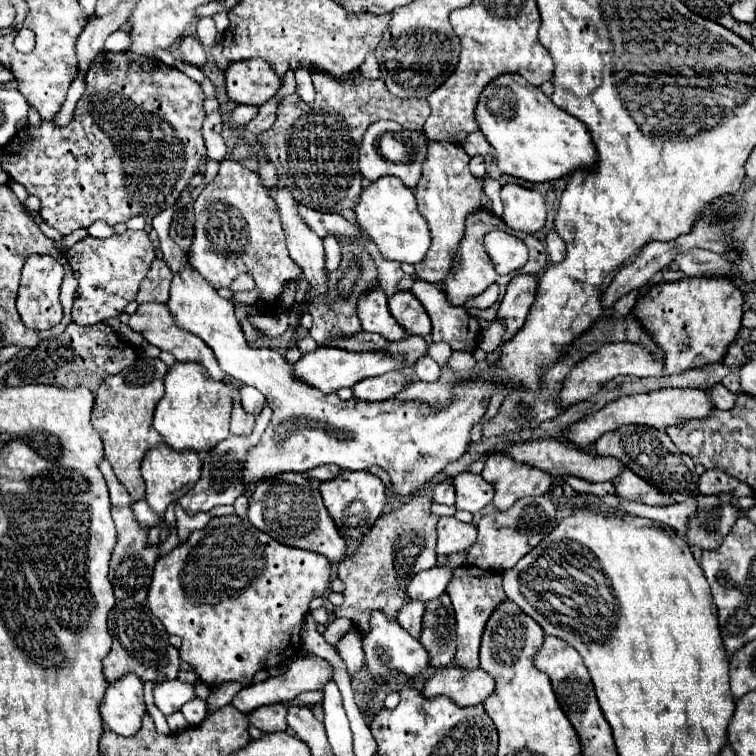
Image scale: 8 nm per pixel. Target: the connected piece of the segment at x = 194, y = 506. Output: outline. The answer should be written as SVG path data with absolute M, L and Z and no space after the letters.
M266 403L260 415L258 415L258 419L256 419L256 427L254 427L252 435L246 435L246 437L230 435L228 439L224 439L222 443L218 443L218 447L214 447L214 449L210 449L208 453L202 455L202 477L200 477L200 481L182 499L178 499L178 505L188 515L194 515L198 511L208 513L216 505L232 505L236 501L236 497L240 497L244 493L244 487L240 483L240 471L242 471L244 459L246 459L248 451L260 441L266 425L271 421L272 413L273 411L269 407L269 404Z

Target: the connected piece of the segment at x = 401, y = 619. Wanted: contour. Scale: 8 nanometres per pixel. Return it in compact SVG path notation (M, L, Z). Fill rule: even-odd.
M410 599L402 605L396 619L412 637L418 639L418 633L422 631L422 615L424 615L424 603L418 603L418 601Z

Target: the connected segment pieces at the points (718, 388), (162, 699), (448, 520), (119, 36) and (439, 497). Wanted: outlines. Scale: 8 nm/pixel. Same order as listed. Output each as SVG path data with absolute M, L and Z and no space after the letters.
M720 383L714 385L714 387L710 387L710 395L712 395L716 407L722 409L722 411L728 411L728 409L734 407L734 403L736 403L736 395L730 393L730 391L728 391L724 385L720 385Z
M170 681L170 683L156 683L154 685L154 705L164 715L172 715L190 699L194 699L194 687L190 683Z
M440 517L438 521L438 547L440 557L450 553L468 551L476 541L476 527L472 523L462 523L456 517Z
M116 31L106 39L106 51L128 51L130 49L130 33Z
M446 479L446 481L438 483L438 485L434 485L434 489L432 489L432 499L434 499L436 503L454 505L456 495L454 495L454 485L452 485L452 481Z

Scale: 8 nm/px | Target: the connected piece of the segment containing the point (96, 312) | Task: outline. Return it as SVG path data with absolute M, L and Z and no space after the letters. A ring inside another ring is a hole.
M124 231L122 235L112 235L108 239L96 239L96 237L86 237L82 241L78 241L68 253L66 253L66 259L70 263L70 267L74 271L80 273L78 277L78 291L80 291L80 297L74 301L74 307L72 307L72 321L78 323L78 325L96 325L96 323L102 323L110 317L118 317L126 303L134 301L136 299L136 293L138 293L138 287L140 287L140 281L146 277L152 261L156 259L156 251L152 247L152 241L148 239L148 233L146 231Z

